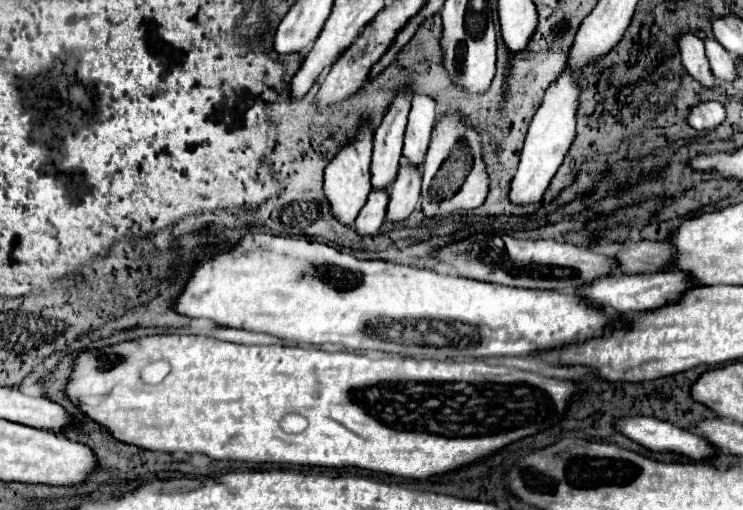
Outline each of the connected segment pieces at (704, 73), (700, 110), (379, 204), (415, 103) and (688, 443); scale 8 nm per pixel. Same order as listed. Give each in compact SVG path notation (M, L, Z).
M680 31L676 41L678 41L682 65L688 69L688 73L706 87L716 85L716 77L712 75L708 59L704 55L702 39L698 39L692 31Z
M718 101L700 103L700 105L692 107L690 113L686 115L686 123L698 131L718 127L724 119L726 119L726 111L724 111L724 105Z
M372 189L366 205L356 217L356 229L360 235L376 235L384 223L388 207L388 189Z
M416 95L412 99L412 111L408 115L402 155L414 165L420 165L426 155L426 147L430 143L434 119L436 119L434 107L436 107L436 99L430 95Z
M642 415L618 417L614 421L614 429L650 451L658 451L658 453L672 451L678 455L686 455L694 461L714 457L712 445L708 445L702 437L678 429L672 423L660 421L656 417L642 417Z

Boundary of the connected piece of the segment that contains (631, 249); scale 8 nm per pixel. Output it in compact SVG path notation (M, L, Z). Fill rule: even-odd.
M636 241L624 247L618 255L618 271L620 273L654 273L662 271L666 259L670 259L674 251L670 251L668 243L658 241Z

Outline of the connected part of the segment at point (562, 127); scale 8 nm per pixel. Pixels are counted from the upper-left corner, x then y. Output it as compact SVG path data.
M562 73L558 77L558 81L548 89L544 103L540 105L538 113L534 115L526 141L524 141L524 149L520 155L520 165L518 171L512 179L512 189L510 189L510 199L516 205L524 205L524 203L534 203L542 199L542 193L546 191L546 187L550 185L558 165L564 161L564 155L568 153L574 135L576 135L576 109L578 109L578 87L572 79L572 73Z

